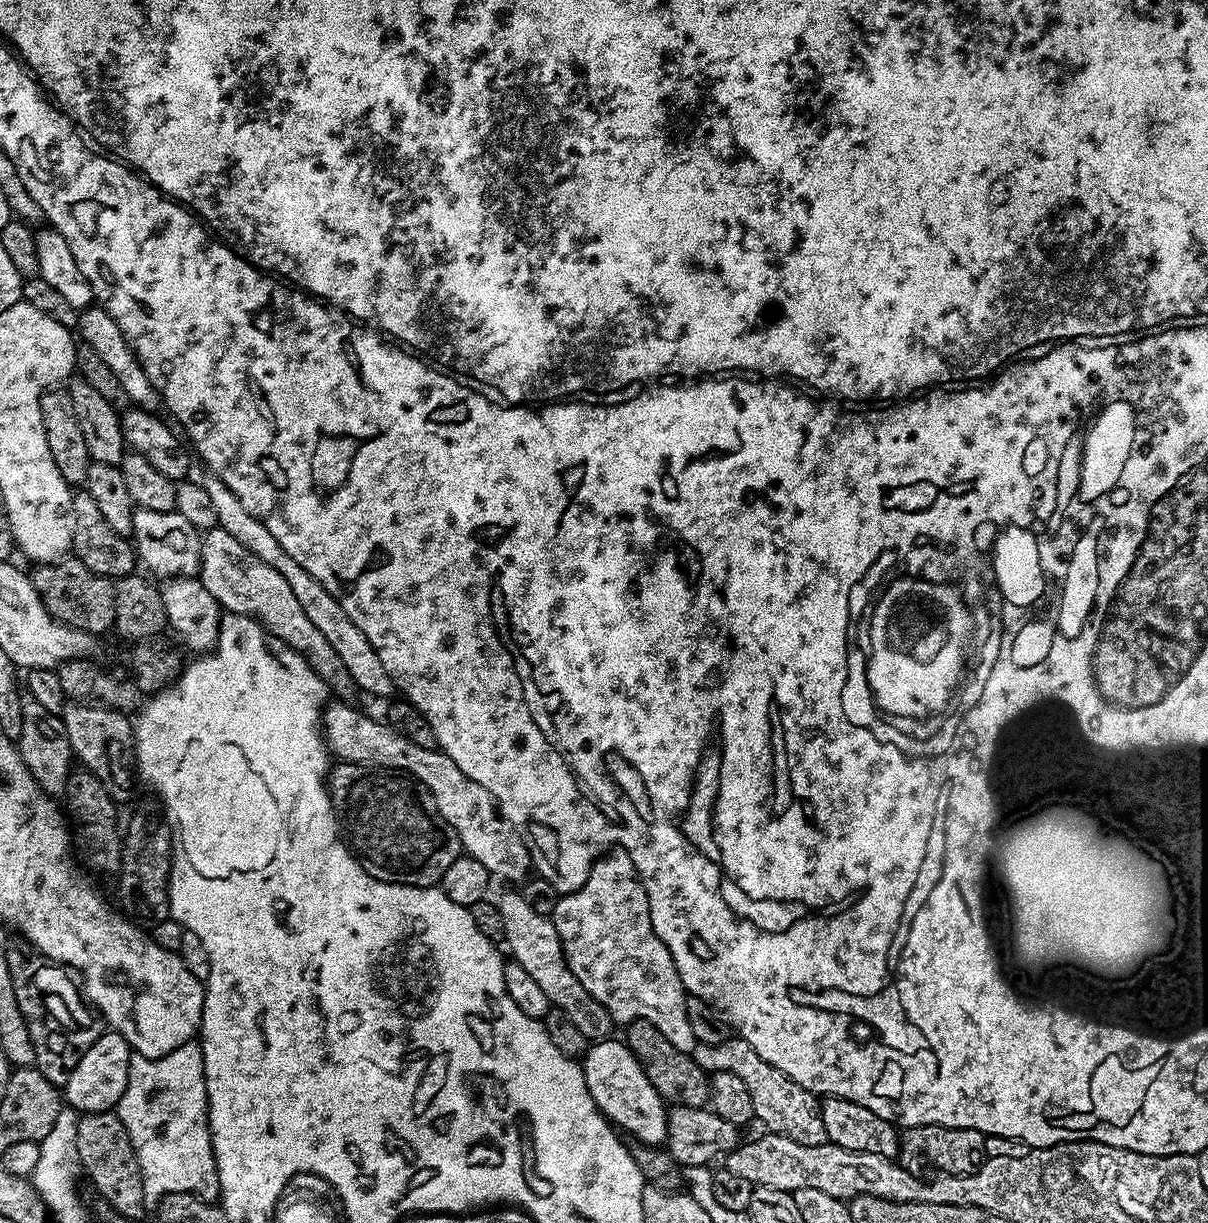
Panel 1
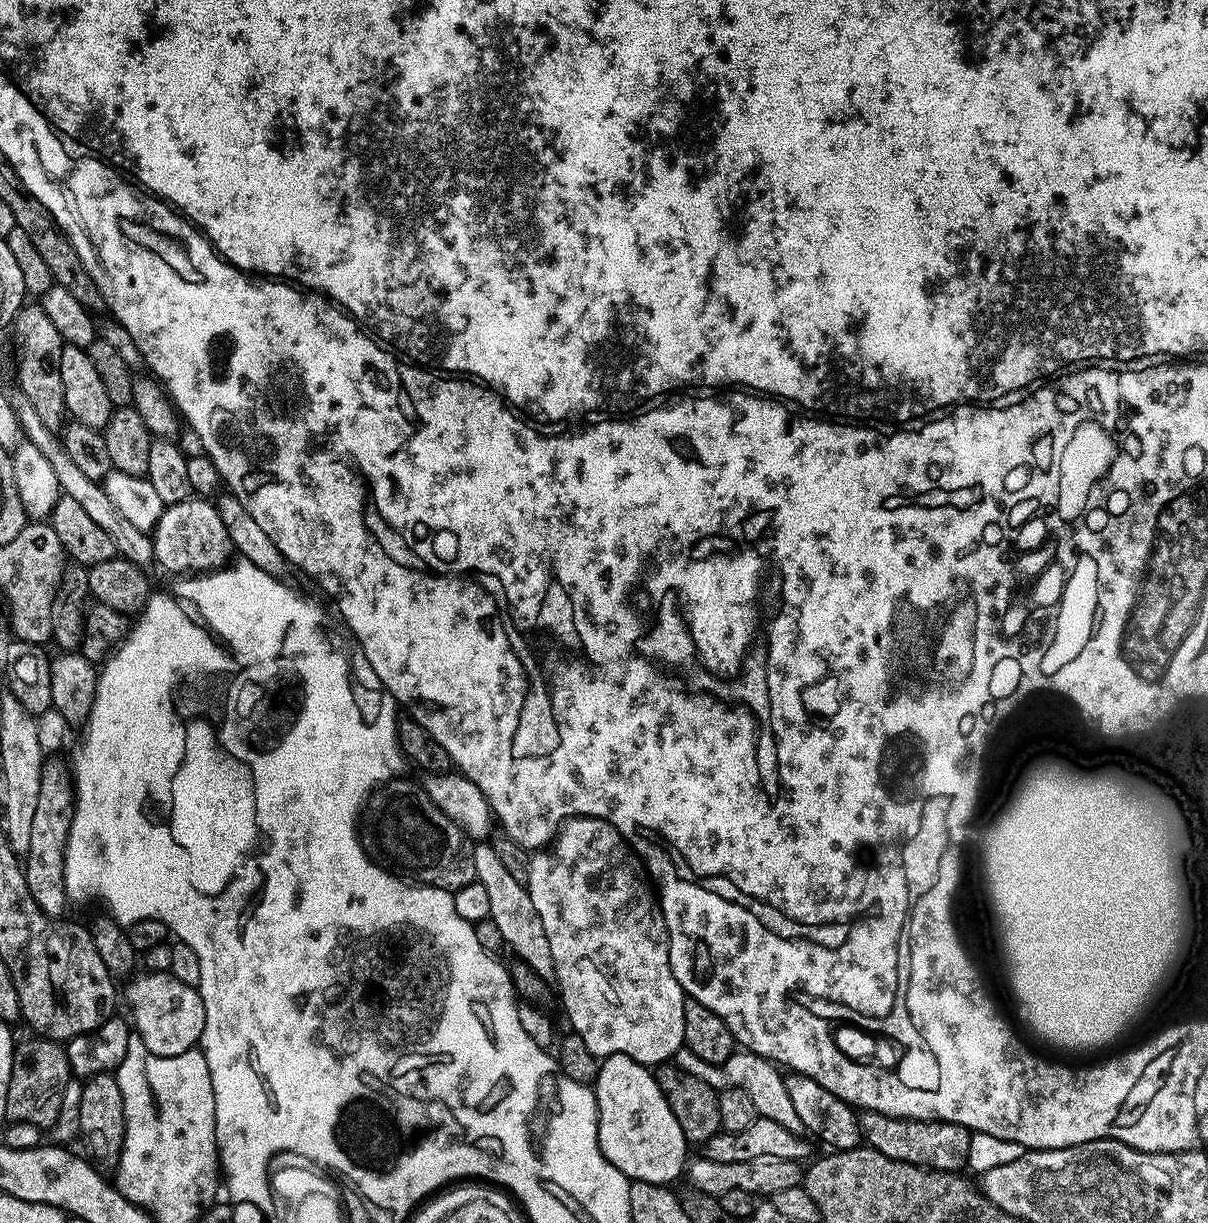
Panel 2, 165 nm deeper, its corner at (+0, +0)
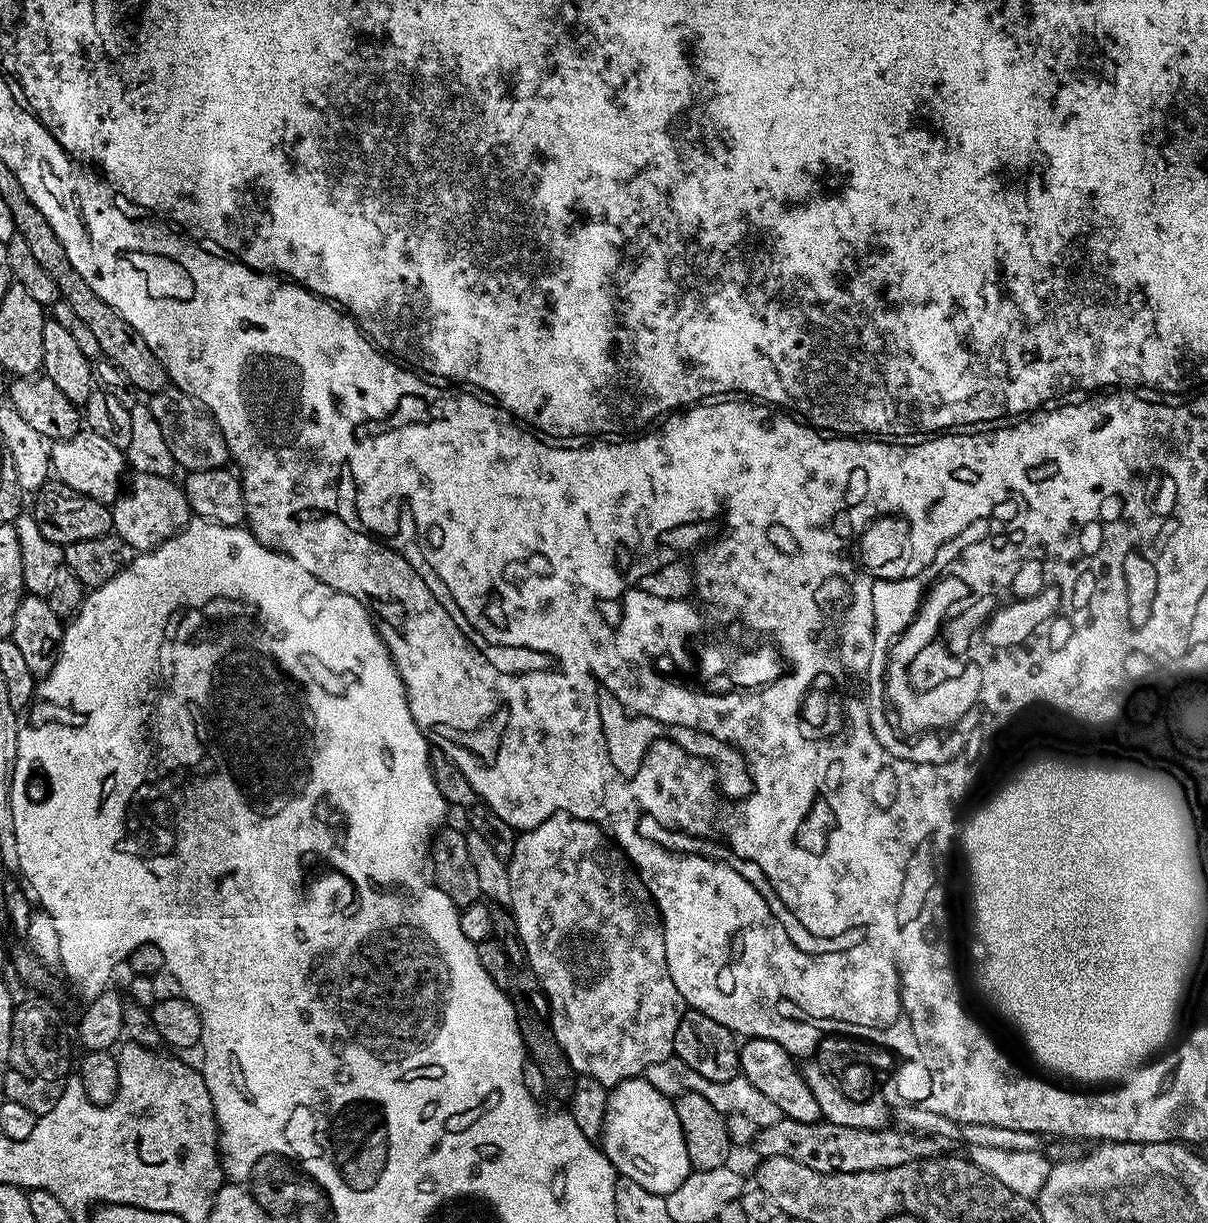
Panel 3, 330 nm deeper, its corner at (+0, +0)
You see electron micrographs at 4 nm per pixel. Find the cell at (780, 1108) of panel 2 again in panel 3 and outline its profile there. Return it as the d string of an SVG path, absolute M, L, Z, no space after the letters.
M673 1054L662 1062L654 1062L654 1066L647 1068L642 1076L643 1079L650 1082L650 1086L654 1086L654 1090L658 1090L663 1096L675 1098L681 1092L702 1094L702 1098L706 1098L706 1102L710 1102L710 1106L714 1106L714 1110L725 1114L746 1114L755 1122L757 1129L765 1128L782 1119L778 1105L770 1102L770 1098L766 1098L766 1094L762 1094L762 1090L756 1089L754 1082L750 1082L742 1074L730 1078L730 1082L710 1082L710 1078L702 1078L702 1074L698 1074L698 1070L690 1070L690 1066L686 1066L686 1062L682 1062Z

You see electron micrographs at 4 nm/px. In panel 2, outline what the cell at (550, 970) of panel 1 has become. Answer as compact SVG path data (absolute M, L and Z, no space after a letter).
M480 842L473 847L474 870L476 880L486 886L486 895L490 898L490 919L498 930L502 930L505 945L516 955L515 959L521 964L530 966L540 976L545 978L553 975L550 942L546 942L546 930L542 930L542 918L538 918L538 910L534 910L534 902L530 902L530 894L525 884L513 878L498 854L494 854L491 843Z

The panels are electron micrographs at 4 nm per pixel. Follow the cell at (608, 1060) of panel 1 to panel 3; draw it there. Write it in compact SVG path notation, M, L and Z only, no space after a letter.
M643 1078L624 1080L609 1091L602 1151L623 1179L638 1182L638 1186L646 1186L646 1190L662 1197L678 1190L678 1186L682 1186L690 1171L686 1142L682 1126L678 1122L675 1103L654 1090L654 1086L650 1086L650 1082Z

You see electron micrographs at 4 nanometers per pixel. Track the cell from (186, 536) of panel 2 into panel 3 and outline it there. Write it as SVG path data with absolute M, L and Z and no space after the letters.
M136 474L131 478L132 489L129 492L127 489L111 505L112 527L115 535L121 536L137 553L150 552L179 534L193 519L194 513L188 507L183 487L177 482L175 484L175 479L150 474Z

